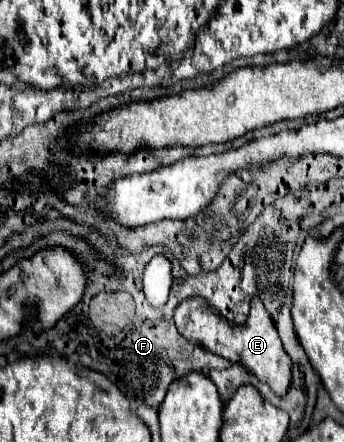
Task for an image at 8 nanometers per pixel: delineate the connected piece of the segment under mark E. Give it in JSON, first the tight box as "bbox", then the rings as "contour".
{"bbox":[175,298,291,396],"contour":[[[189,298],[183,300],[175,310],[175,326],[181,332],[181,336],[185,336],[187,340],[195,340],[201,346],[205,346],[209,352],[229,362],[241,364],[251,374],[255,374],[261,382],[269,384],[277,396],[285,396],[291,384],[291,358],[283,350],[277,328],[259,298],[251,300],[251,314],[243,326],[223,320],[217,314],[217,310],[209,306],[203,298]]]}

